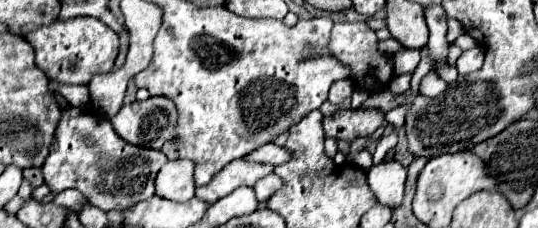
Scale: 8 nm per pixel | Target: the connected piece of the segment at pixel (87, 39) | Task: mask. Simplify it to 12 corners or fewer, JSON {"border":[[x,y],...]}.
{"border":[[94,17],[26,35],[48,79],[88,85],[108,73],[118,35]]}

